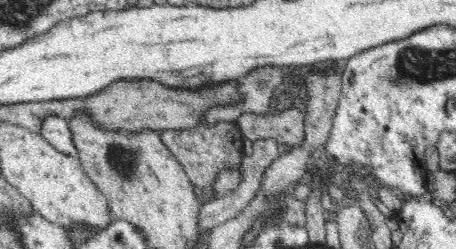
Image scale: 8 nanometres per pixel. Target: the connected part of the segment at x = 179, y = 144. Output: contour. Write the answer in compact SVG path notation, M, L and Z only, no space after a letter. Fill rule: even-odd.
M202 115L194 128L161 130L158 133L170 153L183 167L197 191L204 196L214 196L214 182L218 173L227 166L230 168L240 166L244 158L244 136L236 122L218 121L214 126L210 126L204 121L204 118Z

